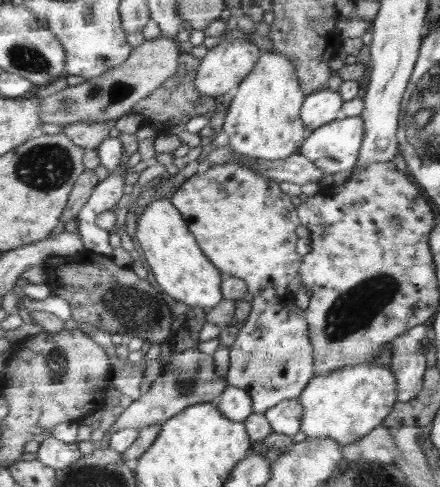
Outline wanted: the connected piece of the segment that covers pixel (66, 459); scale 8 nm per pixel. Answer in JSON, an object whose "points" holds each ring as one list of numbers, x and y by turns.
{"points":[[54,436,48,437,48,440,42,443,40,451,38,451,38,459,57,469,72,466,83,456,78,442,67,443]]}

